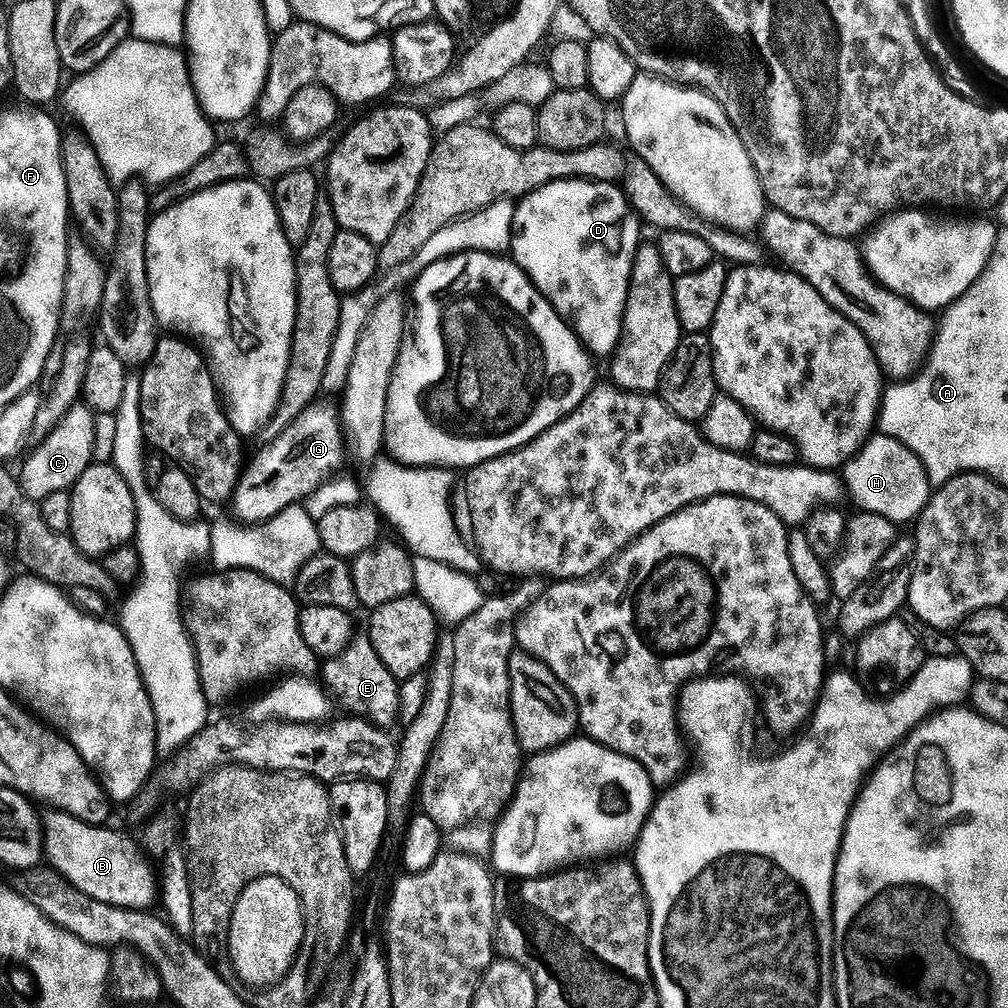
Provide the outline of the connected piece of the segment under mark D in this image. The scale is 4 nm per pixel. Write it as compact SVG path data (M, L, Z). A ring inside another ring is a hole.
M559 180L530 193L529 196L523 197L516 204L516 217L512 223L511 259L531 278L532 285L555 306L557 314L564 320L571 321L576 335L580 337L581 344L588 349L593 357L611 357L616 349L620 347L620 335L624 332L624 311L626 310L626 298L628 297L628 287L632 277L632 267L634 266L636 251L642 243L640 226L642 227L640 216L633 211L623 187L617 186L615 183L598 184L594 180Z

